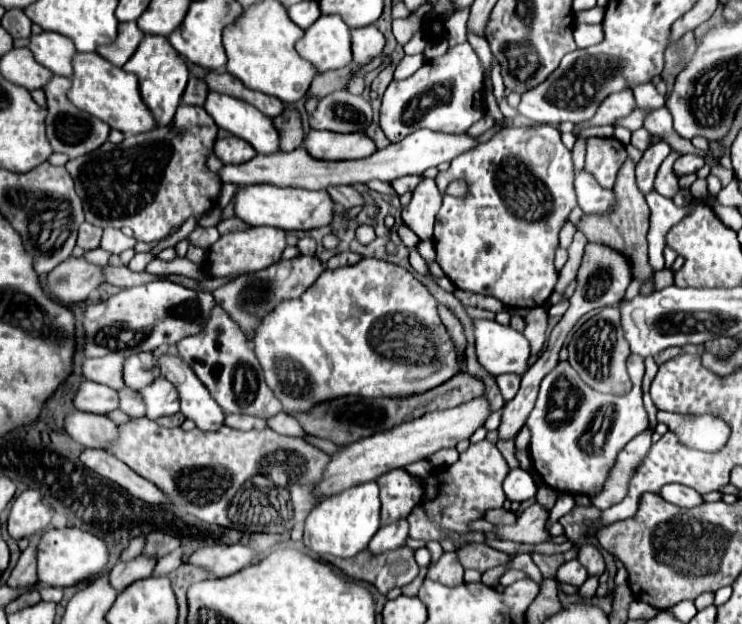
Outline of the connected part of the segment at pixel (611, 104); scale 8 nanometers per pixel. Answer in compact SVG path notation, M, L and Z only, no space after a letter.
M620 90L620 92L614 92L614 94L608 94L606 100L600 104L596 116L592 120L588 120L586 124L578 124L573 130L573 134L576 135L581 129L586 126L602 126L602 124L612 124L622 118L622 116L628 116L632 110L636 108L636 102L634 102L634 96L632 92L628 90Z

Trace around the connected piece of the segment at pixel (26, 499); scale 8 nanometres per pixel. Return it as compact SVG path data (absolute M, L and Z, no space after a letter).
M28 488L12 502L12 510L8 516L8 532L14 540L22 536L32 536L44 528L48 528L54 508L44 502L40 490Z

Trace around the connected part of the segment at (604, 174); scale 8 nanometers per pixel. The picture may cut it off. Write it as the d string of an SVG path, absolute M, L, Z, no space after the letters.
M588 138L584 169L602 188L612 188L614 172L618 172L622 158L626 158L626 148L616 138Z

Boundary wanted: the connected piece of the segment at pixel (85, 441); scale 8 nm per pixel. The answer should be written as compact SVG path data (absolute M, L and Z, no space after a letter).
M70 410L64 418L64 430L72 440L84 448L104 448L110 438L114 438L116 424L100 414Z

